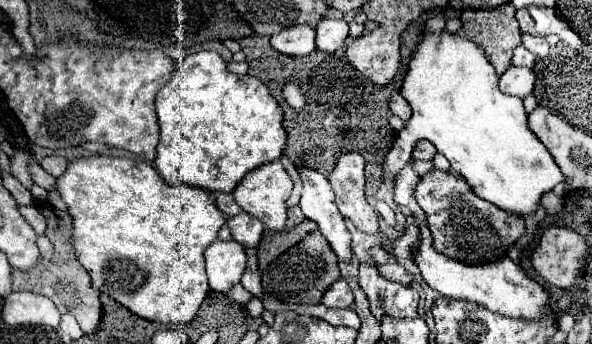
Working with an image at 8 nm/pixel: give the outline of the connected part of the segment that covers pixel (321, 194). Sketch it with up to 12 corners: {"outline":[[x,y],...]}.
{"outline":[[296,164],[300,208],[336,256],[352,258],[350,232],[328,178]]}

